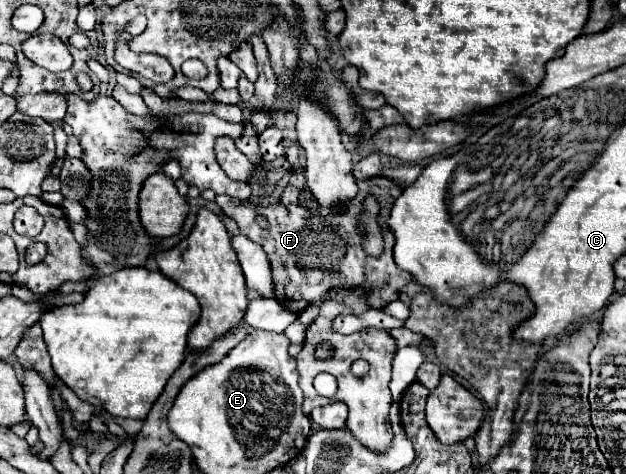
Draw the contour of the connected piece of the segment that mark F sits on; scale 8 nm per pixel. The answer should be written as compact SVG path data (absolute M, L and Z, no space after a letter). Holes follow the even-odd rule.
M360 180L358 182L360 192L358 196L338 212L330 212L326 216L308 216L308 210L298 206L298 204L276 204L276 206L234 206L230 196L216 196L216 204L236 220L238 228L242 234L246 234L250 240L260 244L264 252L270 258L272 264L272 276L278 282L280 290L278 296L286 296L286 308L292 312L304 310L310 304L318 304L324 300L326 292L338 284L356 284L360 288L370 290L370 304L374 308L384 308L386 304L398 300L398 290L406 286L412 276L398 270L394 260L392 260L392 246L394 246L394 236L384 228L384 252L380 258L372 258L370 254L364 252L362 248L362 234L358 232L358 218L362 212L362 204L368 196L388 196L388 206L394 204L394 194L386 194L386 190L378 190L374 182ZM256 214L262 214L268 220L268 228L262 228L254 222Z

